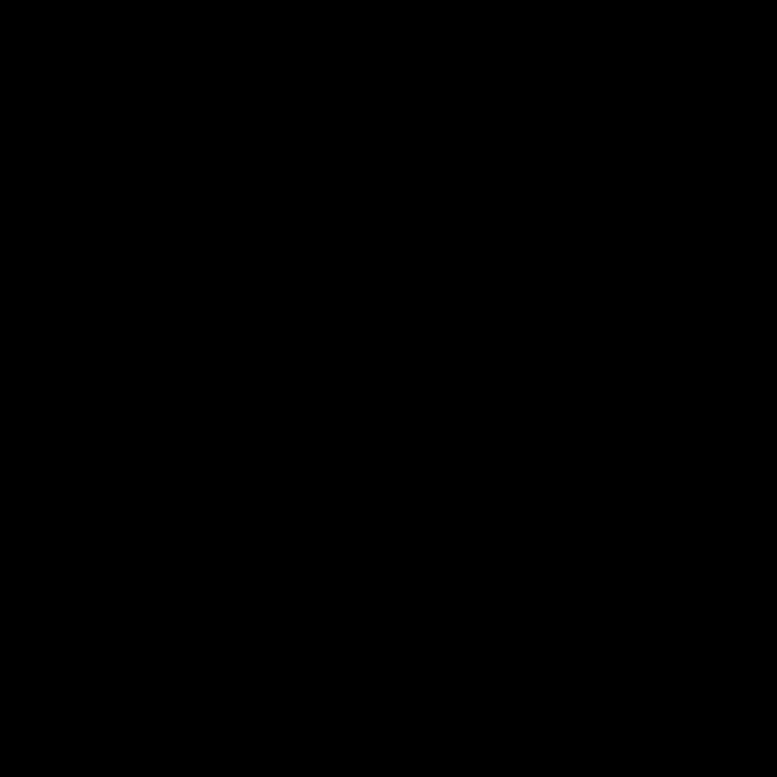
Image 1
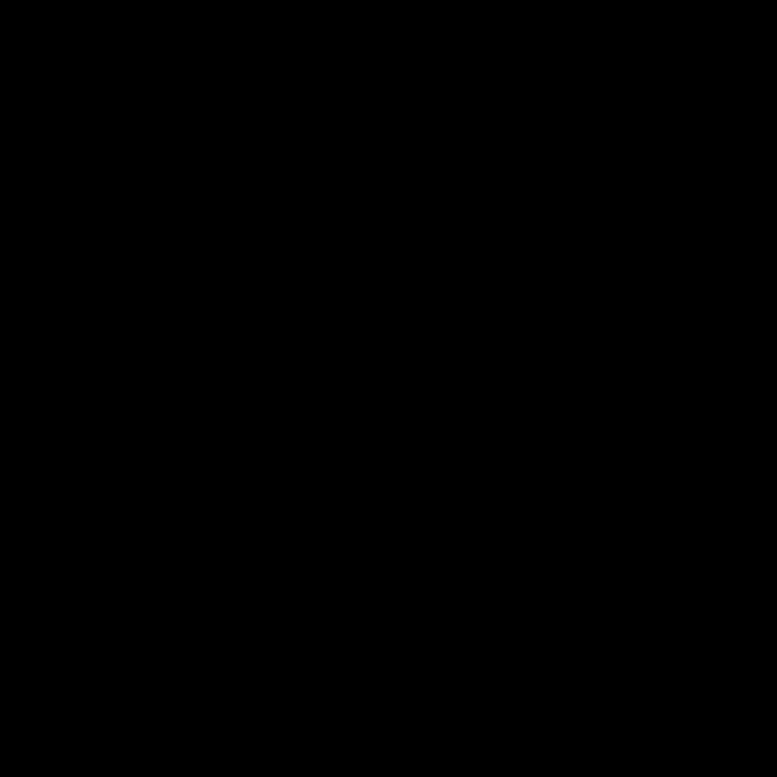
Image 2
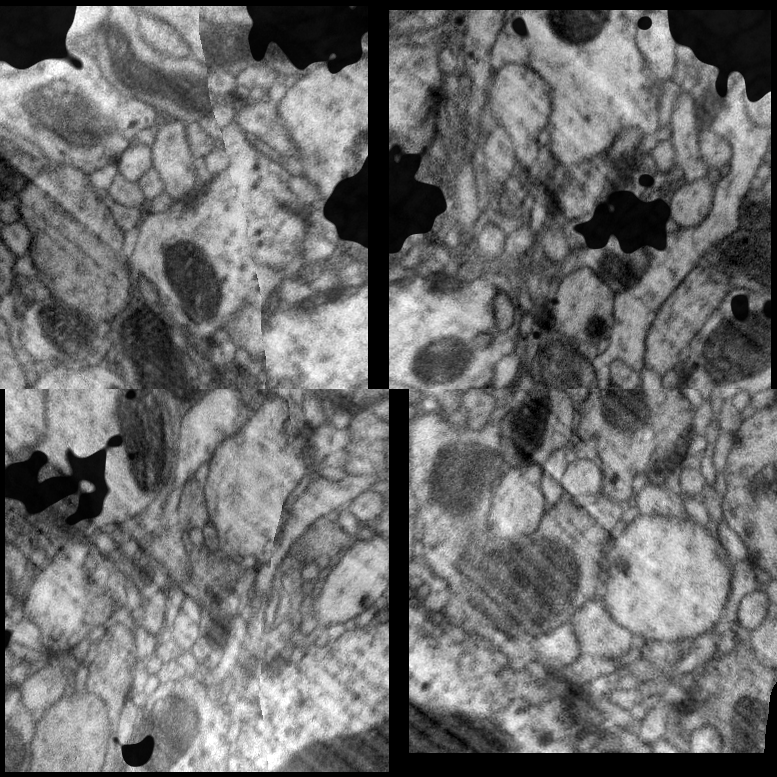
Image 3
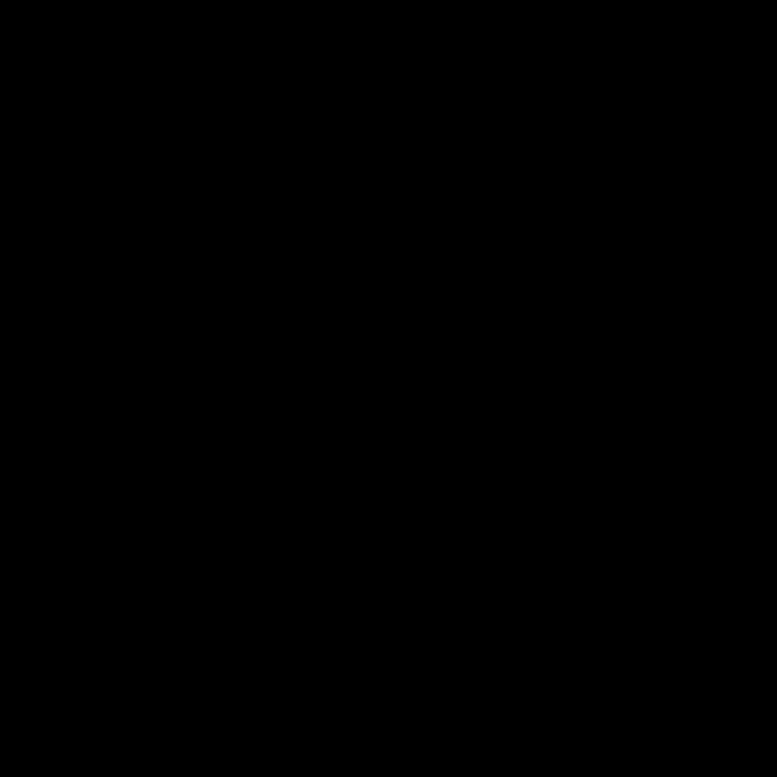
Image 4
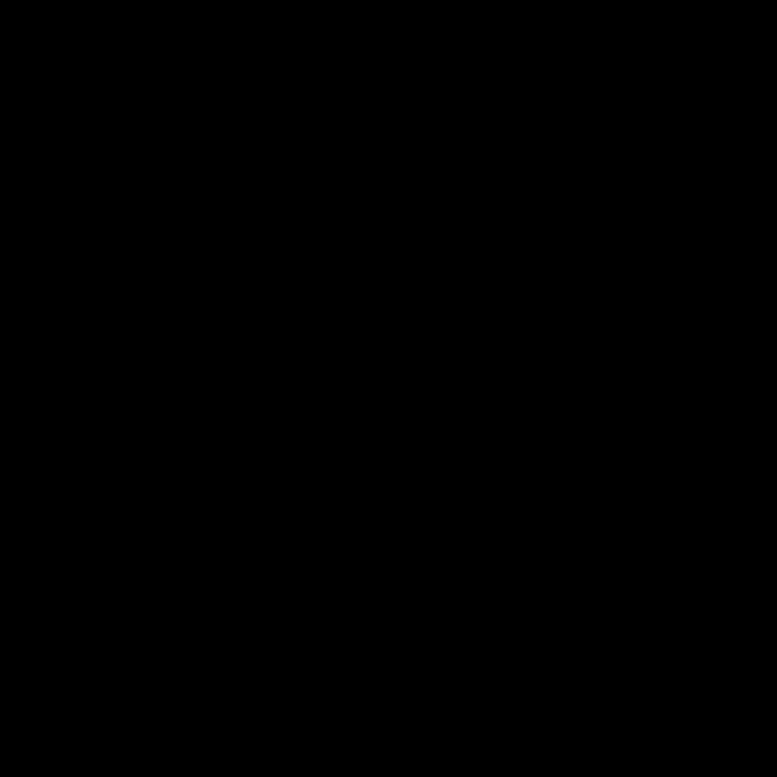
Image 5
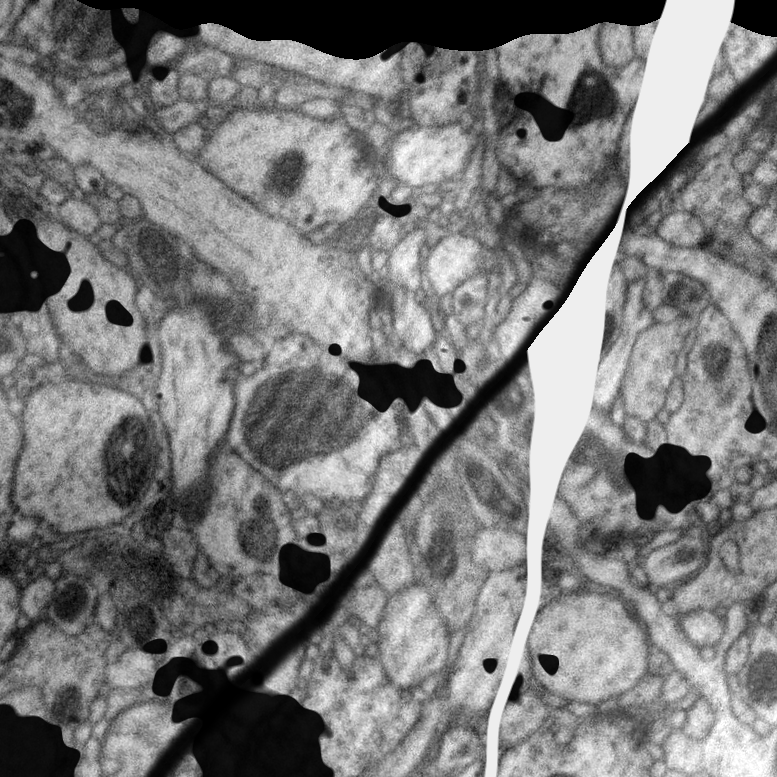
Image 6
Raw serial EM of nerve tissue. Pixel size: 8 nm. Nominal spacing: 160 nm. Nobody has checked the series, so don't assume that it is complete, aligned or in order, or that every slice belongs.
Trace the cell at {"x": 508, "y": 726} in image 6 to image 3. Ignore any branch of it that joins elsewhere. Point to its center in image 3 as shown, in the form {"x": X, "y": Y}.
{"x": 598, "y": 634}

